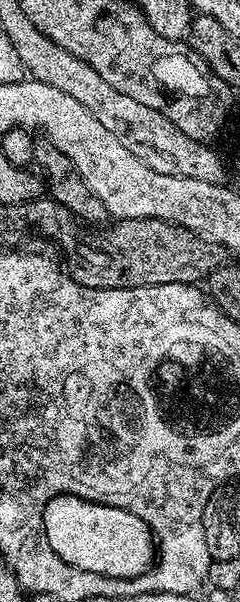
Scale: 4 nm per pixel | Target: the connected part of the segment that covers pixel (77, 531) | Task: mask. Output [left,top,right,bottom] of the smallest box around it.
[46,497,162,585]

